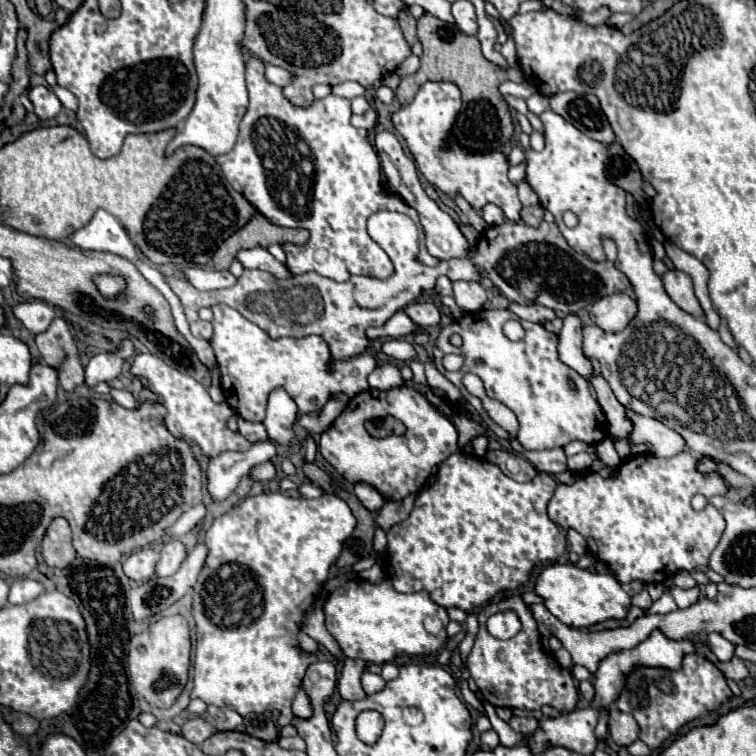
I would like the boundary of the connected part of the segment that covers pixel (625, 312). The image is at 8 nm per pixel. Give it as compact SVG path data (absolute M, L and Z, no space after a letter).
M613 293L595 301L589 313L593 323L599 325L603 331L617 333L623 331L635 317L637 303L627 293Z

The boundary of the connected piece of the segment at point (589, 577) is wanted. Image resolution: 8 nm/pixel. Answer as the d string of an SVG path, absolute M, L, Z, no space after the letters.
M549 565L543 569L543 573L537 577L535 593L545 599L545 607L565 625L569 627L589 627L595 623L603 623L607 619L621 621L627 617L631 609L631 597L623 591L623 587L611 577L611 575L599 575L589 573L585 569L579 569L575 565Z

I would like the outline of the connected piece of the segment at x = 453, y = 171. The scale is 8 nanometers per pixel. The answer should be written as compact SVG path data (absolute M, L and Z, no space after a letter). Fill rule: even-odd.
M429 81L419 89L413 103L393 113L393 125L415 155L417 169L429 179L431 185L451 197L455 197L457 193L463 195L477 211L481 211L485 203L495 203L503 209L507 219L519 221L521 203L517 199L517 187L507 179L509 163L503 153L469 153L467 149L461 149L459 145L453 145L453 141L449 141L449 129L457 119L459 109L461 93L453 83ZM445 141L449 141L447 149L443 147Z

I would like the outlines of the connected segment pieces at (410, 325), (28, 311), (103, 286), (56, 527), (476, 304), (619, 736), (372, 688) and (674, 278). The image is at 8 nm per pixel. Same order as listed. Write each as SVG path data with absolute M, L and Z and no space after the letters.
M397 311L383 327L377 327L377 329L369 329L367 331L367 337L369 339L377 339L377 337L393 337L393 339L399 339L399 337L405 337L405 335L413 335L421 331L421 327L417 323L411 321L411 317L405 313L405 311Z
M29 301L29 303L21 303L17 307L13 307L15 317L33 333L43 333L53 319L63 317L65 319L65 311L59 307L53 307L49 303L43 301Z
M97 275L95 283L101 293L105 293L105 297L119 297L121 289L125 289L125 281L121 281L117 275Z
M53 519L53 523L49 525L45 537L43 537L43 559L49 567L69 567L75 559L77 553L71 545L71 529L69 523L65 519Z
M455 281L453 291L455 291L453 297L455 297L457 305L469 313L481 311L483 303L489 297L489 293L477 281Z
M613 705L609 711L609 735L619 747L627 747L637 741L639 725L629 713L623 713Z
M365 671L361 675L361 683L363 683L363 689L367 695L373 695L373 693L379 693L383 687L385 687L385 681L381 675L373 675L369 671Z
M667 271L663 275L663 285L667 295L687 313L693 317L703 317L703 309L693 293L693 281L687 273L683 271Z

